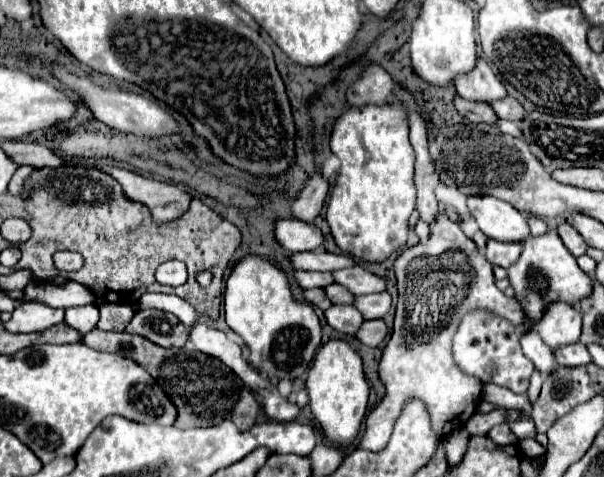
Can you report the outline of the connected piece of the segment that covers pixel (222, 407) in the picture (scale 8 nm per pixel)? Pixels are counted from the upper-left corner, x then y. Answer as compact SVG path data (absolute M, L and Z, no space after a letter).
M91 330L83 344L87 344L93 350L101 352L113 352L125 358L135 360L139 366L143 366L167 392L167 398L175 402L177 420L175 428L195 428L195 426L215 426L223 420L233 420L233 424L245 432L249 430L259 414L259 404L255 402L249 388L217 358L211 358L197 350L187 348L159 348L155 342L133 336L133 334L121 334L121 332L101 332Z

